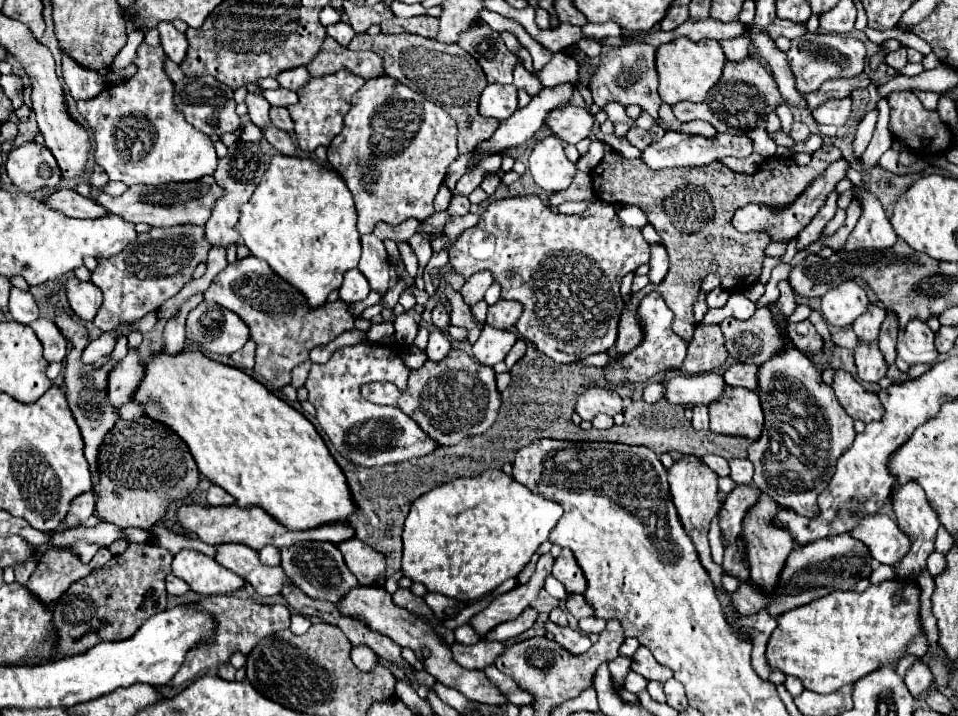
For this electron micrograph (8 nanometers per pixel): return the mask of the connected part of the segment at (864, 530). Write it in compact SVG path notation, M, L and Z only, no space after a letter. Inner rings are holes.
M867 515L851 531L851 537L867 545L871 557L883 565L895 565L907 553L907 537L887 515Z

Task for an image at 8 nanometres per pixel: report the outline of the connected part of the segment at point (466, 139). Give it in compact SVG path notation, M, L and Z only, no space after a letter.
M361 33L355 35L347 47L353 51L377 53L383 59L383 69L387 75L399 79L413 91L419 91L419 95L423 95L425 99L439 103L439 107L443 107L443 111L447 111L457 121L459 153L471 153L479 143L487 141L499 127L497 119L483 119L477 111L479 95L487 87L487 79L479 63L475 63L475 59L459 45L435 43L433 39L413 33L399 33L399 35L379 33L375 37Z

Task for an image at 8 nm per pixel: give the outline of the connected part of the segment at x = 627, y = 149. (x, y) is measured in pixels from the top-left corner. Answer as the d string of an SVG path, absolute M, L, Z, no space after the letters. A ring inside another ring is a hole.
M599 130L597 138L609 143L609 145L611 145L617 153L621 153L623 157L629 157L629 159L641 159L641 151L639 151L637 147L633 147L625 137L617 137L614 134L607 135Z

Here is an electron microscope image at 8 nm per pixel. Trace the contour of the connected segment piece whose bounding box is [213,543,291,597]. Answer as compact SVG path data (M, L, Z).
M221 543L219 547L215 547L215 557L213 557L221 567L227 567L231 571L235 571L237 575L241 575L247 583L253 585L255 593L265 597L265 595L277 595L279 587L283 587L283 583L291 583L287 581L287 575L283 575L281 567L267 567L259 561L257 551L253 551L247 545L239 545L239 543Z

